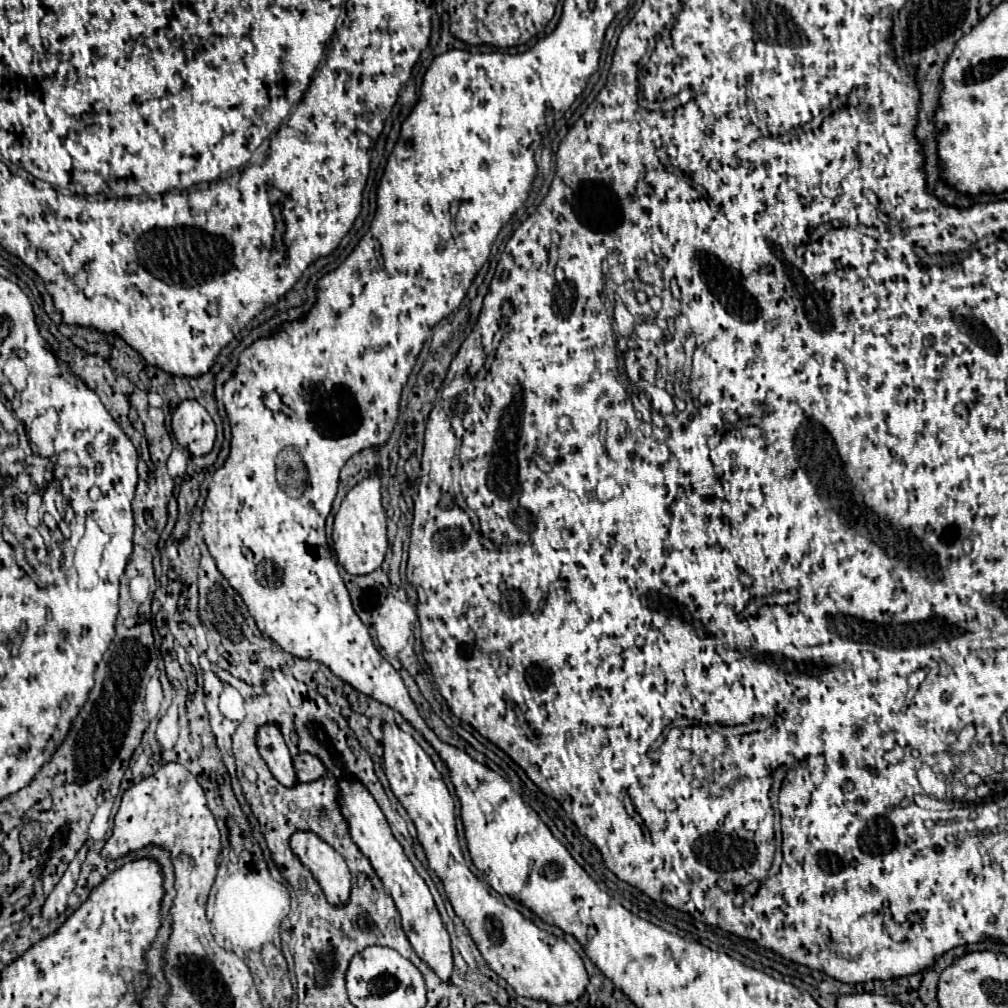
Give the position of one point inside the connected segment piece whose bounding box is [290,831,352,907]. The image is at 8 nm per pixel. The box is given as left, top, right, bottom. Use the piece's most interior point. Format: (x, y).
(329, 869)

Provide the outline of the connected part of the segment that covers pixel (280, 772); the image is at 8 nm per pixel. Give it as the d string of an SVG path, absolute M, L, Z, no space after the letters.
M264 725L258 731L258 739L256 741L258 741L258 751L264 757L266 765L270 767L272 775L284 787L294 787L298 783L296 769L294 769L290 751L288 751L278 727L276 725Z

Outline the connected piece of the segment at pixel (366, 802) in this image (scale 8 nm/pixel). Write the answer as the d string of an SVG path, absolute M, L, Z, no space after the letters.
M342 779L340 781L340 803L342 803L342 815L346 817L350 825L350 835L358 849L370 859L374 871L382 879L384 887L388 887L388 893L392 895L396 909L402 917L402 927L404 933L422 961L426 961L434 973L444 979L444 983L452 983L452 973L454 973L454 961L452 961L452 951L450 951L450 935L446 927L442 925L440 913L434 905L432 893L424 879L418 875L410 859L406 857L402 845L394 839L388 821L384 813L380 811L378 803L374 797L366 791L366 787L354 779Z

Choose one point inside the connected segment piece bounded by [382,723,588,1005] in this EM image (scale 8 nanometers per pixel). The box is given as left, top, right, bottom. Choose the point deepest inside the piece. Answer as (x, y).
(535, 963)

